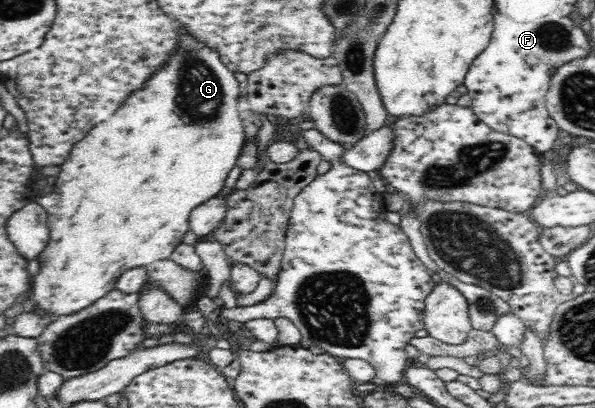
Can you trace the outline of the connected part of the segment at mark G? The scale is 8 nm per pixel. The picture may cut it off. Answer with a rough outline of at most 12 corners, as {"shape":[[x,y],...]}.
{"shape":[[177,25],[60,165],[33,310],[169,259],[245,141],[234,73]]}

